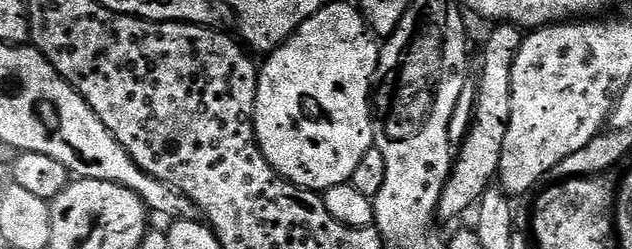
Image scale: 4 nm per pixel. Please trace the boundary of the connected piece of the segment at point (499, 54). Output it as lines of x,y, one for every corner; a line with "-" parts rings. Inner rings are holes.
499,21
487,35
483,43
483,68
479,71
479,87
474,88
475,93
475,118
471,120
469,133
458,144
457,154
451,165
451,176
447,178
445,189
441,193
438,214
447,219
459,215
462,211
470,212
479,202
479,198
487,192
487,188
496,182
499,174
499,162
501,161
501,149
505,145
505,133
509,121
509,109
513,101
513,61
517,57
517,49
521,49
524,32
514,23

